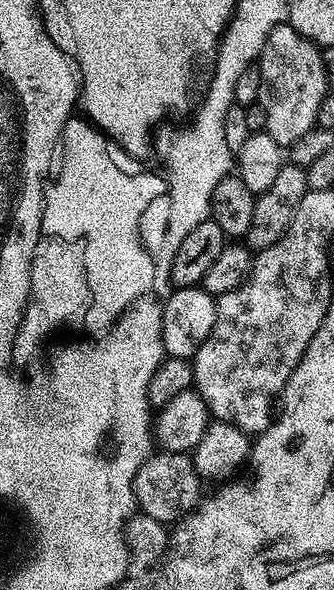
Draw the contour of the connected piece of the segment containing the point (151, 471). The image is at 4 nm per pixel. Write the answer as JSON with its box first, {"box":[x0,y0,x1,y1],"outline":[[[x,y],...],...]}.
{"box":[135,450,205,526],"outline":[[[159,450],[144,462],[141,470],[137,470],[137,478],[135,479],[135,503],[138,511],[142,515],[148,516],[149,518],[157,518],[157,522],[171,526],[195,512],[205,496],[203,487],[205,487],[205,481],[203,477],[199,476],[195,469],[195,461],[188,453]]]}

